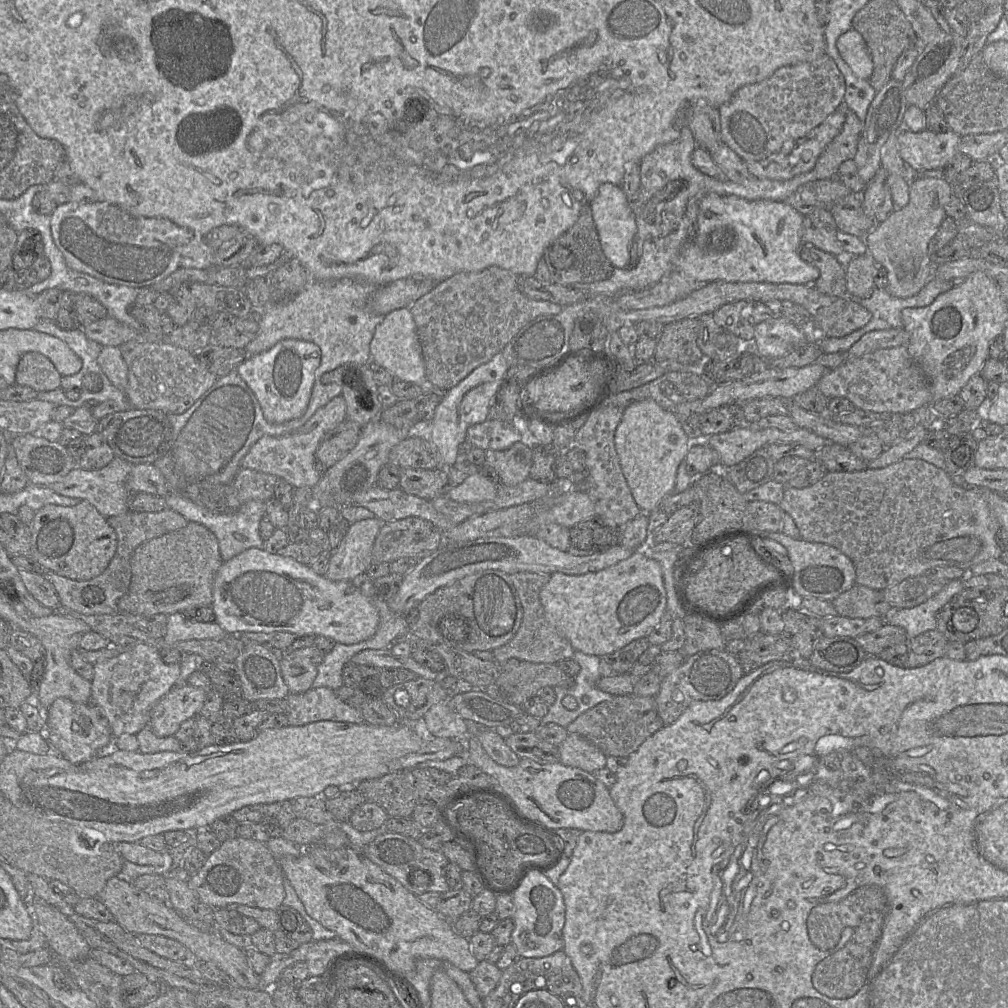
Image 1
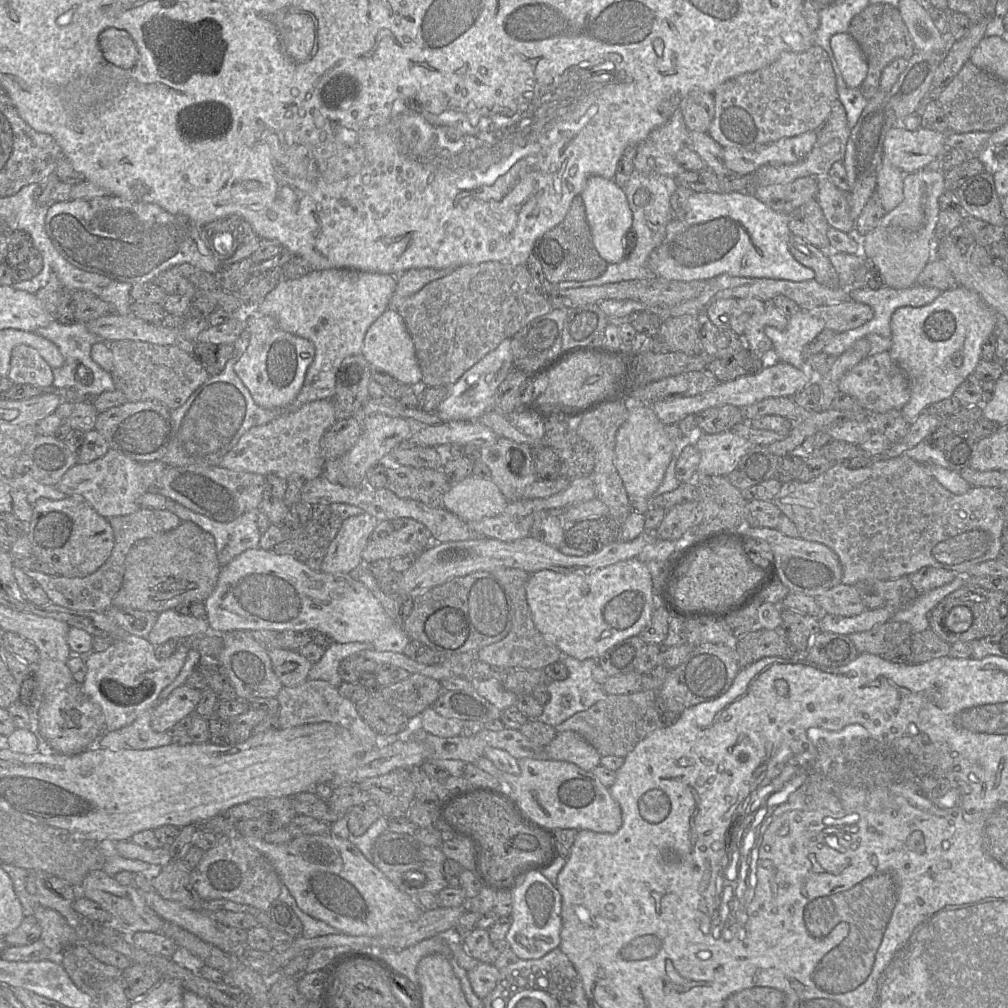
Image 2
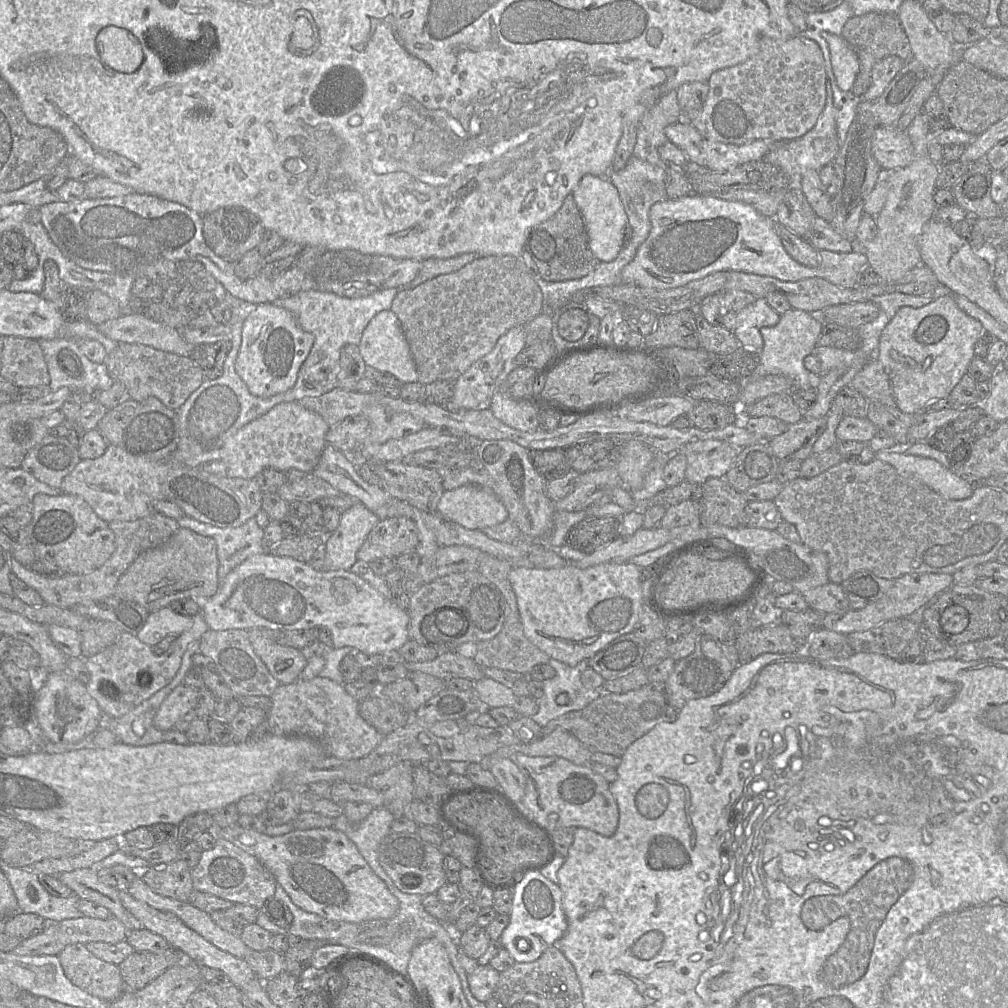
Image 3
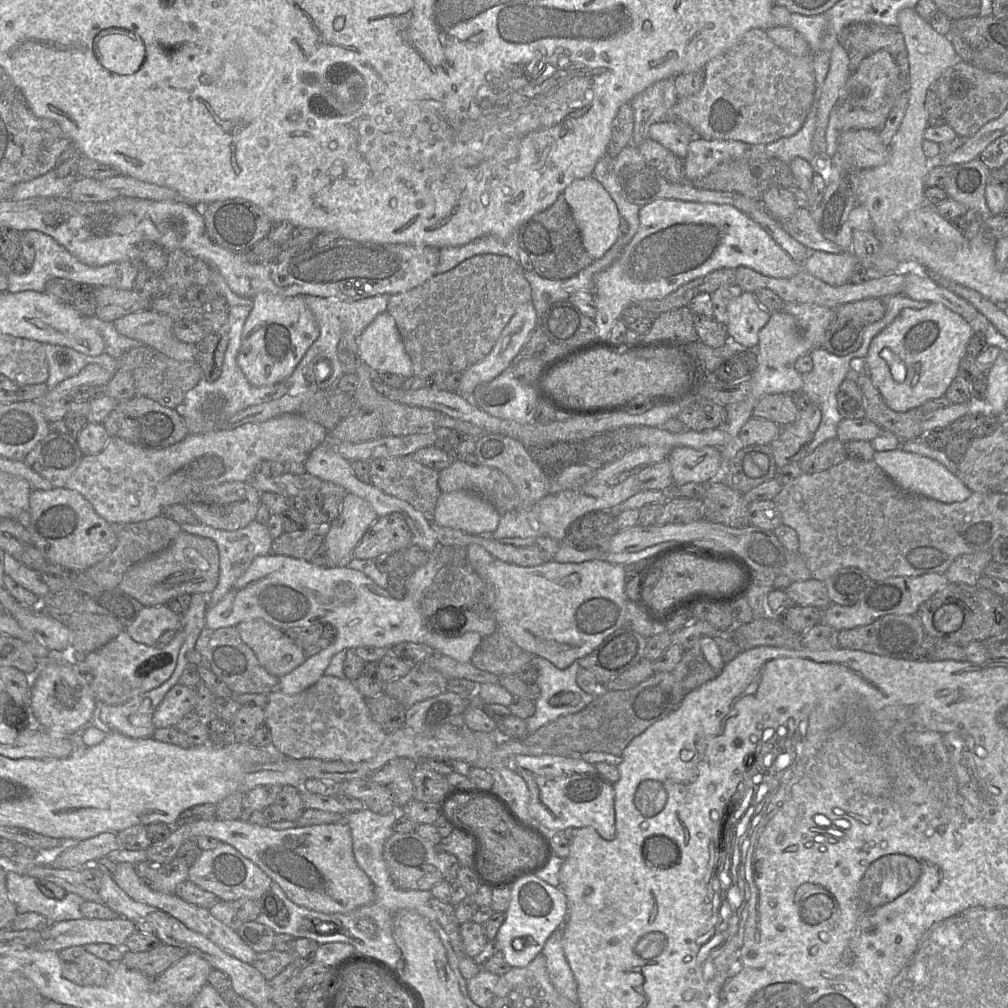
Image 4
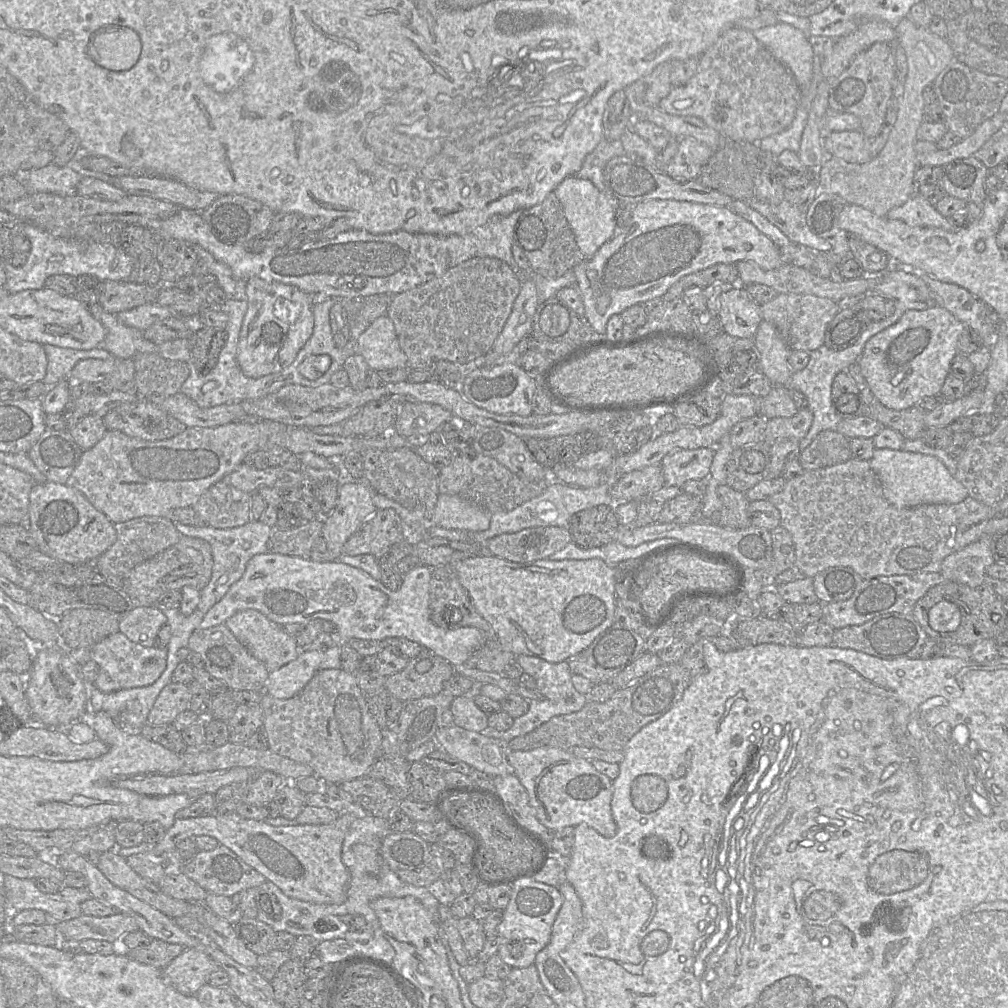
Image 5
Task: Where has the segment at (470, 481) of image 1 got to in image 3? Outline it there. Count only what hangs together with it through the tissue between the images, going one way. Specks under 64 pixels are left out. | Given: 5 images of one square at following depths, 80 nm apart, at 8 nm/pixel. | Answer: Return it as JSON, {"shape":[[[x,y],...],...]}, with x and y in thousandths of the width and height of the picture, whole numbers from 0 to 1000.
{"shape":[[[472,481],[440,486],[433,508],[466,526],[478,526],[504,514],[501,502],[491,490]]]}

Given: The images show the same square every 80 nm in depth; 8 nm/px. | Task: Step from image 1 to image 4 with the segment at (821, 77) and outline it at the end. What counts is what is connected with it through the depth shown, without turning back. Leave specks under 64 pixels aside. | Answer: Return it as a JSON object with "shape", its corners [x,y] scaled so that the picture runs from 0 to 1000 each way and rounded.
{"shape":[[[745,29],[740,32],[730,44],[717,55],[704,60],[699,67],[699,79],[696,88],[689,94],[673,97],[667,106],[667,118],[674,118],[682,122],[690,132],[690,136],[696,136],[705,139],[728,139],[735,140],[742,144],[763,143],[774,137],[783,136],[790,133],[797,125],[808,101],[810,89],[809,73],[807,68],[806,55],[792,57],[781,53],[761,36],[760,31],[756,29]]]}

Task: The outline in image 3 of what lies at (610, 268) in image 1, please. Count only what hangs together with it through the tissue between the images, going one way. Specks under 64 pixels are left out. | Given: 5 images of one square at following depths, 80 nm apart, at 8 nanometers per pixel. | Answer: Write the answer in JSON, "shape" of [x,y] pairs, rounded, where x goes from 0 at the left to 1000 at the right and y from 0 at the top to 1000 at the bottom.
{"shape":[[[567,192],[561,196],[548,215],[528,226],[520,248],[525,251],[536,274],[542,279],[574,277],[589,269],[596,261],[585,246],[581,221]]]}

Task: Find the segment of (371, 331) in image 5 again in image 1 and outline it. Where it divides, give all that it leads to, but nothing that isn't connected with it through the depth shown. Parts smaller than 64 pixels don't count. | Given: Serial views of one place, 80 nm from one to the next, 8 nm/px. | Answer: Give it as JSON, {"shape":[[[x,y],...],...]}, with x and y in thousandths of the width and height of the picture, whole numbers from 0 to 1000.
{"shape":[[[405,305],[383,312],[373,323],[367,340],[368,357],[383,366],[393,377],[423,382],[422,360],[409,311]]]}

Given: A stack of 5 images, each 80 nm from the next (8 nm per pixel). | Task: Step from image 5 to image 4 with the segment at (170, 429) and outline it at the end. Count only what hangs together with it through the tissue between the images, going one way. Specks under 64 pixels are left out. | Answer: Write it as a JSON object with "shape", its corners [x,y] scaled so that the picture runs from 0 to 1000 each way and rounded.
{"shape":[[[133,393],[118,399],[101,421],[108,433],[118,434],[132,441],[149,446],[166,444],[179,438],[188,431],[177,407],[163,404],[142,393]]]}

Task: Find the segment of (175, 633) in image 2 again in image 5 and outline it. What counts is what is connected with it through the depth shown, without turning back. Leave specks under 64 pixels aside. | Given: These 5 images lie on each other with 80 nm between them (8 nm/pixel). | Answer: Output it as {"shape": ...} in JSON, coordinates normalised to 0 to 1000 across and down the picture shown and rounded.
{"shape":[[[138,601],[118,616],[118,626],[142,642],[153,641],[161,621],[166,619],[163,608],[155,601]]]}

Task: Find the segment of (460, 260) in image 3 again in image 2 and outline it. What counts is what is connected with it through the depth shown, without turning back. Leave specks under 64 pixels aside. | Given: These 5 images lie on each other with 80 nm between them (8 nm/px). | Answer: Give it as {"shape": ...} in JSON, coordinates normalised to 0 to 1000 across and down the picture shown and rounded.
{"shape":[[[411,266],[397,273],[390,273],[393,277],[393,287],[387,297],[387,307],[394,307],[404,296],[413,292],[425,281],[445,273],[452,266]]]}

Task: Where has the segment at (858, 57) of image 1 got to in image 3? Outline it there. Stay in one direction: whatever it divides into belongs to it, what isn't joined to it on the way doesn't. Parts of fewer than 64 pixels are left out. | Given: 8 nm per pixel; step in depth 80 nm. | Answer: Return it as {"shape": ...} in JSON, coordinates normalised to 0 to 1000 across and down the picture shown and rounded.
{"shape":[[[821,34],[818,39],[831,86],[836,90],[845,90],[853,67],[850,53],[834,35]]]}

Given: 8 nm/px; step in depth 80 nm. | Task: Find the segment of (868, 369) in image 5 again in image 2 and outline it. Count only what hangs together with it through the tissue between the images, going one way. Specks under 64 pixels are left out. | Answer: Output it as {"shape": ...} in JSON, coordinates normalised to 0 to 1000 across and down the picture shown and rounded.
{"shape":[[[948,284],[938,288],[925,301],[916,305],[898,304],[891,306],[884,315],[883,353],[897,368],[903,382],[903,396],[894,406],[902,421],[905,421],[920,403],[945,393],[947,387],[956,377],[965,371],[974,356],[974,342],[977,337],[988,330],[989,311],[968,290],[957,285]]]}

